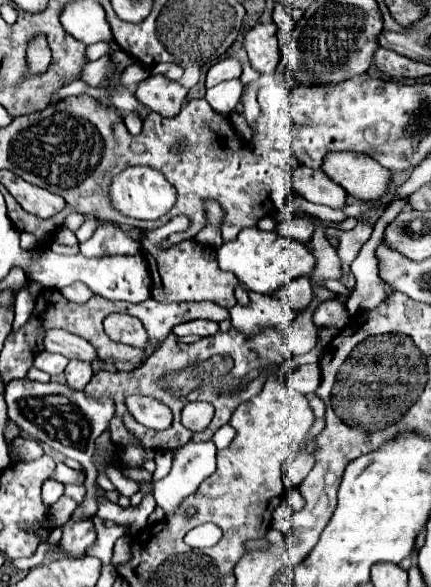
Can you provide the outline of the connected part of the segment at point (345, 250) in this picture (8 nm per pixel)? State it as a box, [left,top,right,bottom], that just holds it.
[327,223,373,289]

